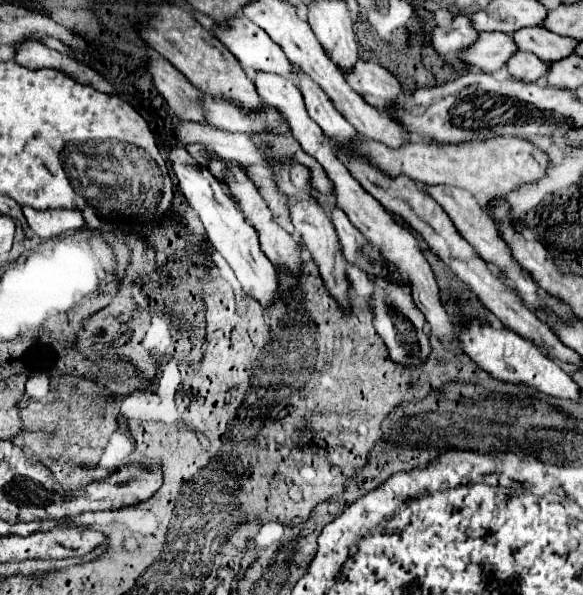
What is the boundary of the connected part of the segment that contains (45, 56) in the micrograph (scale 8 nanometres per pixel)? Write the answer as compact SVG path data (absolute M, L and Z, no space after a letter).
M28 39L16 47L16 63L28 67L28 69L58 69L64 73L64 55L48 49L36 39Z

